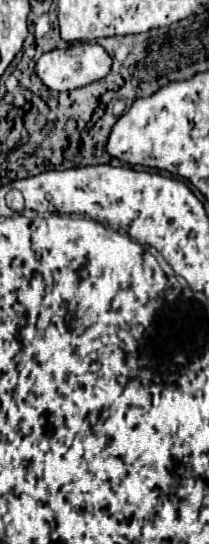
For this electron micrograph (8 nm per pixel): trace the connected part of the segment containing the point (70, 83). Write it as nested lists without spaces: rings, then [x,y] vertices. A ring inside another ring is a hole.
[[[75,43],[67,49],[53,49],[49,53],[43,53],[37,61],[37,75],[53,91],[69,91],[77,87],[85,87],[93,81],[103,79],[111,69],[111,59],[105,53],[105,49],[97,43]]]

